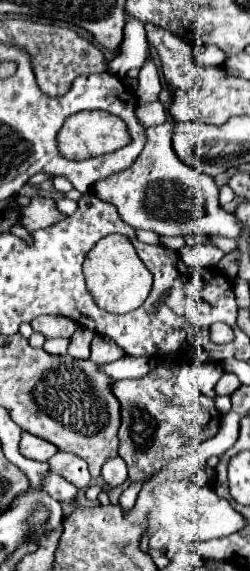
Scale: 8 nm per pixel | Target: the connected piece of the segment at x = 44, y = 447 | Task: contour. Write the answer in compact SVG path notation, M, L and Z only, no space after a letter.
M23 432L21 438L21 454L31 458L31 460L39 460L39 462L47 462L59 448L55 444L49 444L47 440L41 440L29 432Z

